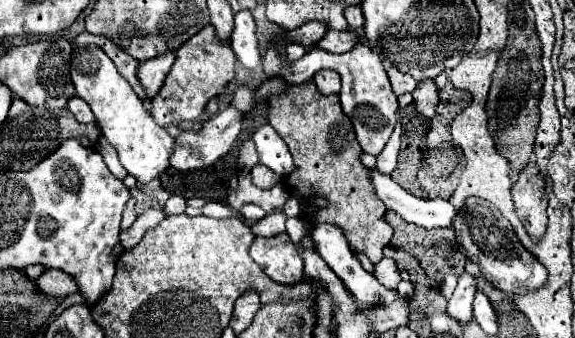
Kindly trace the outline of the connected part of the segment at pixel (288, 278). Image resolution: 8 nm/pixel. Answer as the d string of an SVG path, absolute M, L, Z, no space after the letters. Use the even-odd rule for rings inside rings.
M287 233L257 237L249 249L251 259L277 283L297 283L303 279L303 259Z

